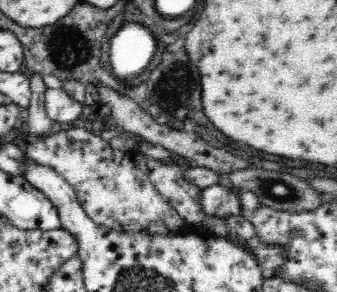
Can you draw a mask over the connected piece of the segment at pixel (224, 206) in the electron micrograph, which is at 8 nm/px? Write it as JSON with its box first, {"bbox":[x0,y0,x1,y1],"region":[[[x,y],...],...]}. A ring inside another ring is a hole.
{"bbox":[199,184,241,218],"region":[[[221,184],[202,189],[199,200],[203,204],[203,211],[208,216],[223,218],[231,217],[231,215],[241,215],[241,205],[237,192],[225,188]]]}

